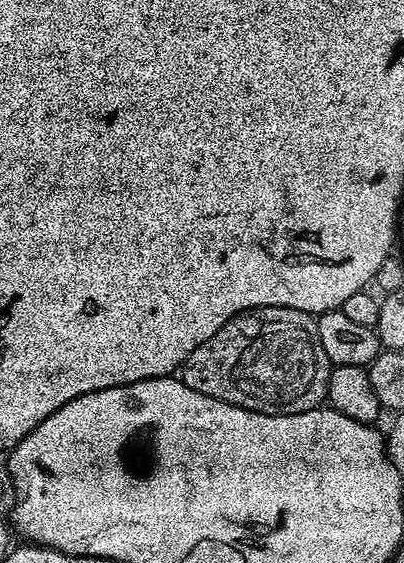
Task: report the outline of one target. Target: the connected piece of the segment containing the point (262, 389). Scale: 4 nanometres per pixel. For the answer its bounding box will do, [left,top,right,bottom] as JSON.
[182,307,332,415]

